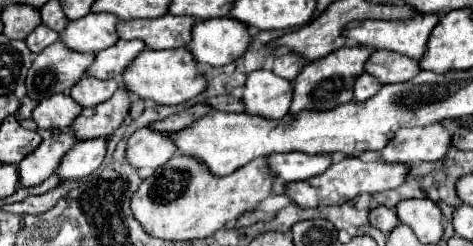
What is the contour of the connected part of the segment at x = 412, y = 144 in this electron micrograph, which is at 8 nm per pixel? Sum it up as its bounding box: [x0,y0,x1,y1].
[382,124,452,162]

